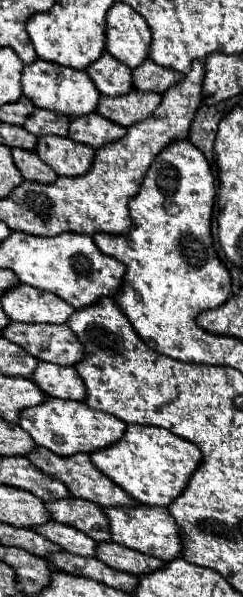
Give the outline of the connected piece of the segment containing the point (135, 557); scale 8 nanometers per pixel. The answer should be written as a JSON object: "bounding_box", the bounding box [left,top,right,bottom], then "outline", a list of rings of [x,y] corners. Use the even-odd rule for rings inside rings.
{"bounding_box":[96,541,164,575],"outline":[[[100,541],[100,543],[98,543],[98,549],[96,549],[96,557],[98,557],[102,563],[106,563],[108,567],[112,567],[112,569],[116,569],[116,571],[126,571],[126,573],[132,573],[132,575],[150,573],[150,571],[156,571],[156,569],[164,567],[164,561],[162,561],[162,559],[144,555],[144,553],[140,553],[140,551],[122,547],[122,545],[112,543],[112,541],[110,541],[110,543]]]}

